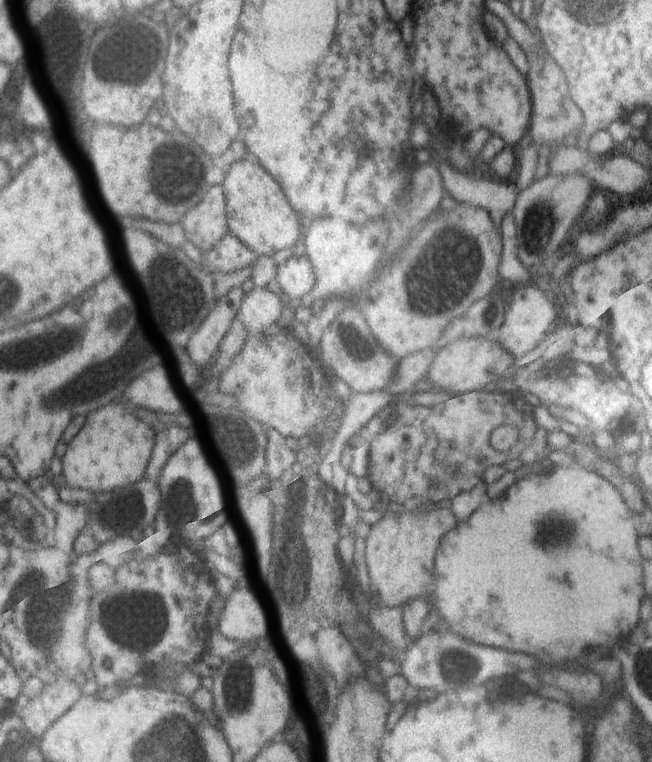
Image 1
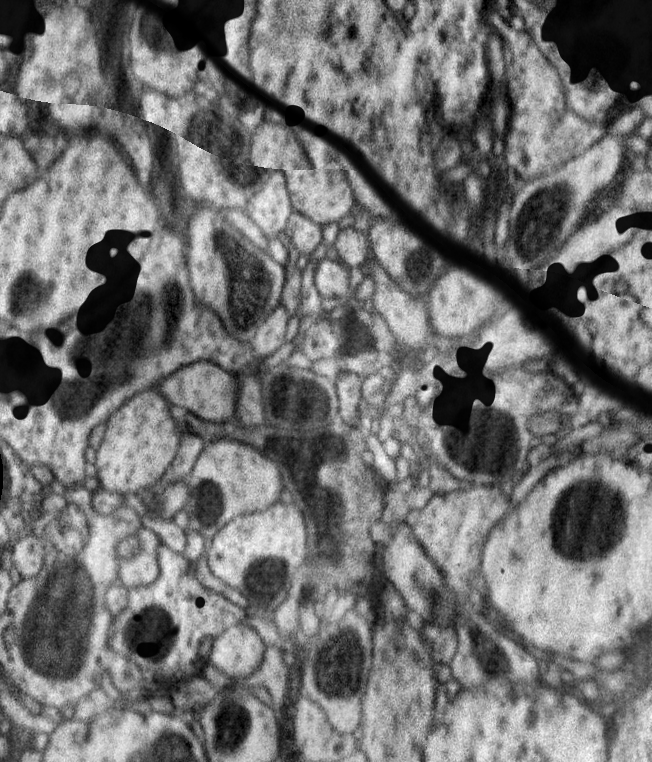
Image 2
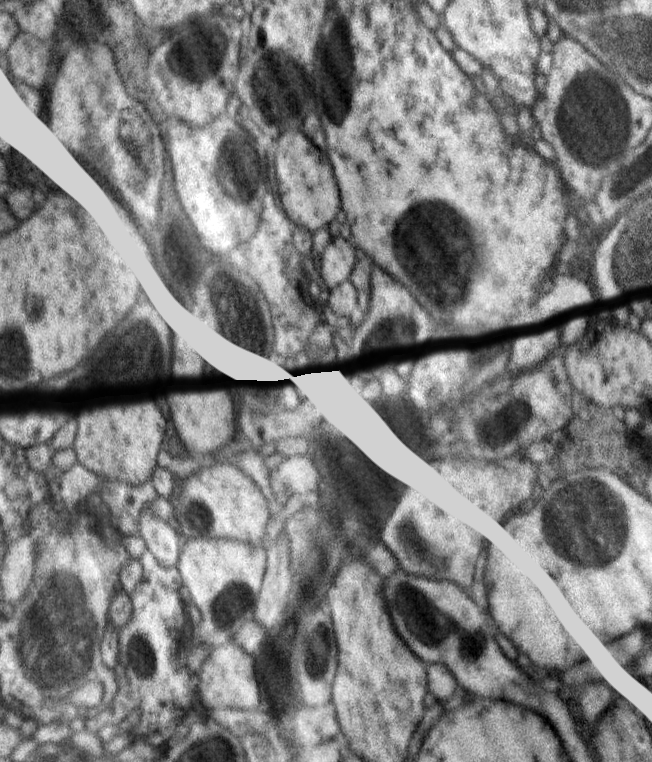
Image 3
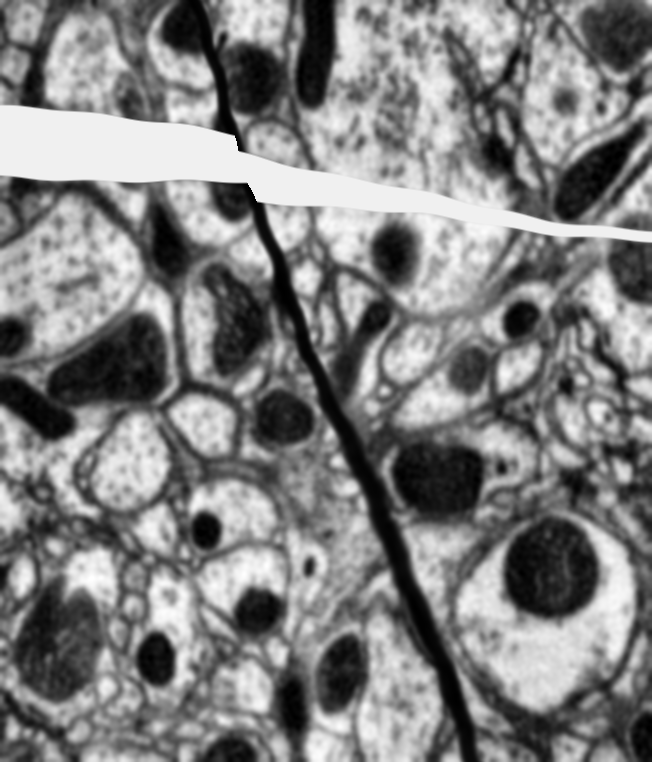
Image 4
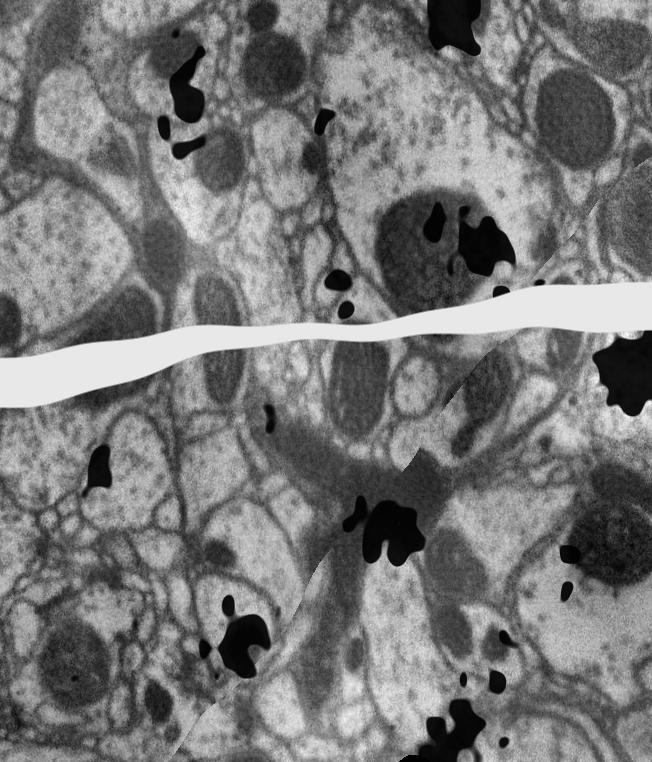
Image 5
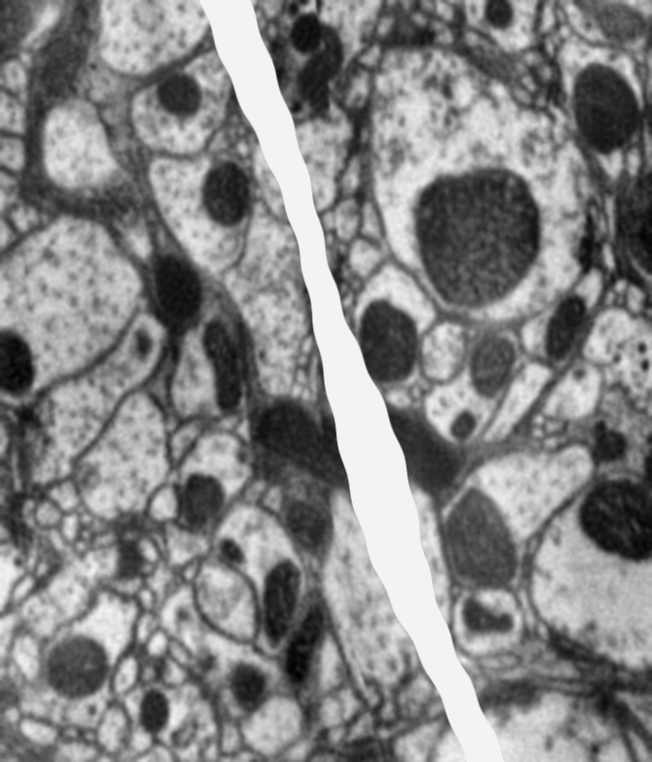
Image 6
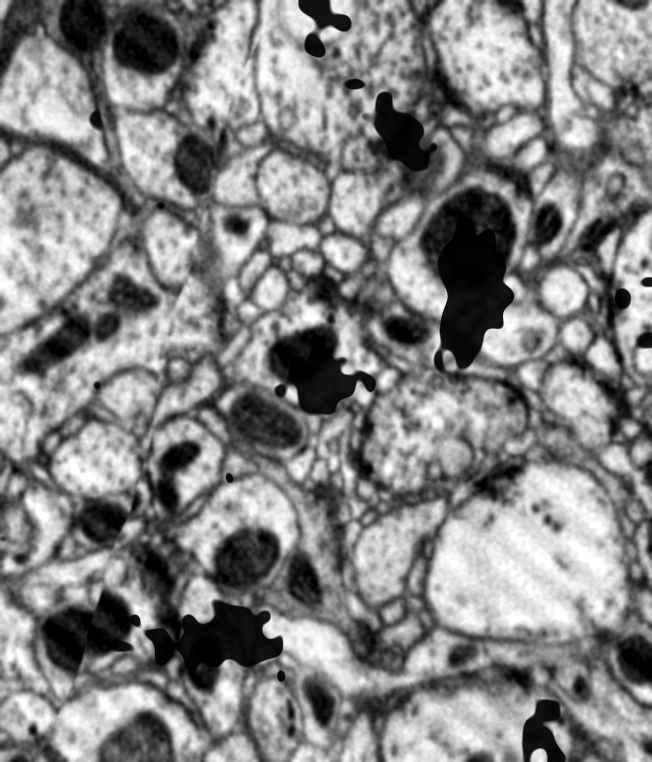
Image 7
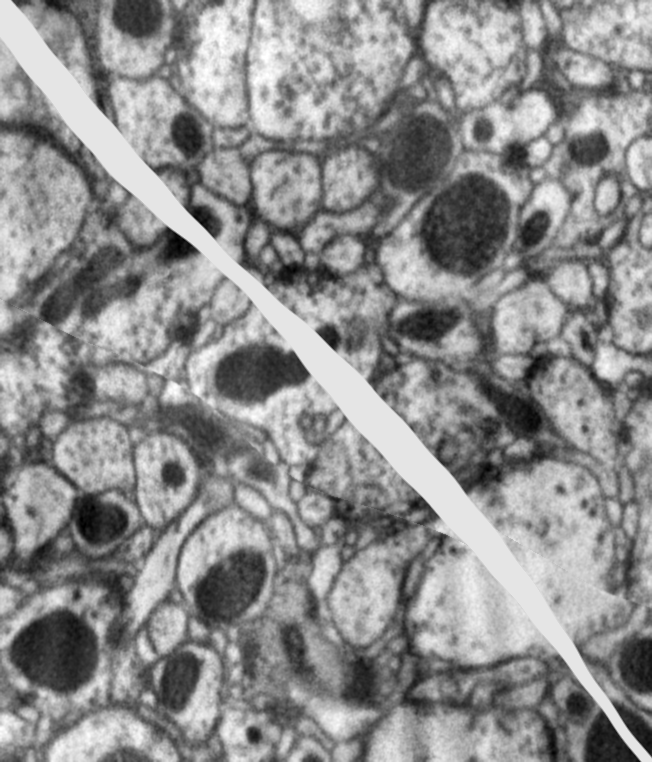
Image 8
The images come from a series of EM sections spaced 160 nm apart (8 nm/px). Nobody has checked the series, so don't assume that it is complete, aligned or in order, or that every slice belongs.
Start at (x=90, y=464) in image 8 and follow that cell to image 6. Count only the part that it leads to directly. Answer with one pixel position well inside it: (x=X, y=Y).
(x=117, y=479)

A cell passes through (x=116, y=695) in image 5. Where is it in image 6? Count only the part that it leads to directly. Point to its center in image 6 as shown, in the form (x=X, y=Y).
(x=111, y=734)

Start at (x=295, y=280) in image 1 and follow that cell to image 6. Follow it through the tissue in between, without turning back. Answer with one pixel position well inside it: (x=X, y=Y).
(x=345, y=225)

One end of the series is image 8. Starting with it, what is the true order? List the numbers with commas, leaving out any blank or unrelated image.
8, 7, 1, 2, 4, 3, 5, 6

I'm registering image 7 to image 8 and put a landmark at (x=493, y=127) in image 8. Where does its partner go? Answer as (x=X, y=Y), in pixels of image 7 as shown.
(x=493, y=134)

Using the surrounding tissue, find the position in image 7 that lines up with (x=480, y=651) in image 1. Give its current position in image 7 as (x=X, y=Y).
(x=484, y=641)

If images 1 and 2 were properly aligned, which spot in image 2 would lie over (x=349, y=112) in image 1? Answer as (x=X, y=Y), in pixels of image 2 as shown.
(x=344, y=113)

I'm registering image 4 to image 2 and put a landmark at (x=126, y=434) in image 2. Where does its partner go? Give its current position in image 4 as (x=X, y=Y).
(x=111, y=453)

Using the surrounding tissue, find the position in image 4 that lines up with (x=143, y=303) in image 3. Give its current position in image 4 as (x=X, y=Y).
(x=154, y=296)

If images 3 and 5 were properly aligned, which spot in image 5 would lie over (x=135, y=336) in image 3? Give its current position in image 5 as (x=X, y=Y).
(x=123, y=295)

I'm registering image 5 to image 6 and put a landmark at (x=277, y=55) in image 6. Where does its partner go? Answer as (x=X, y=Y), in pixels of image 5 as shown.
(x=243, y=34)

